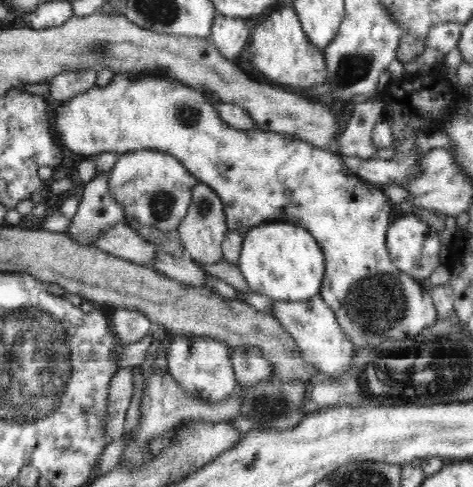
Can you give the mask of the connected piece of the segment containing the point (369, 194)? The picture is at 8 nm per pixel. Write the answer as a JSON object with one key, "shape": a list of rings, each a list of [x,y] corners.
{"shape":[[[123,76],[112,78],[106,86],[94,84],[86,92],[73,96],[56,106],[56,132],[61,146],[86,158],[99,152],[124,156],[131,152],[162,152],[169,154],[186,168],[195,180],[210,186],[225,207],[230,232],[245,236],[252,229],[273,222],[286,222],[308,230],[320,244],[326,258],[325,281],[321,297],[334,310],[338,324],[355,348],[379,346],[384,341],[403,341],[421,334],[436,323],[433,292],[422,289],[421,282],[400,273],[387,252],[388,224],[394,216],[390,204],[372,183],[350,172],[339,155],[331,149],[308,144],[289,134],[268,133],[260,129],[244,131],[227,125],[210,101],[209,95],[187,88],[167,76]]]}

